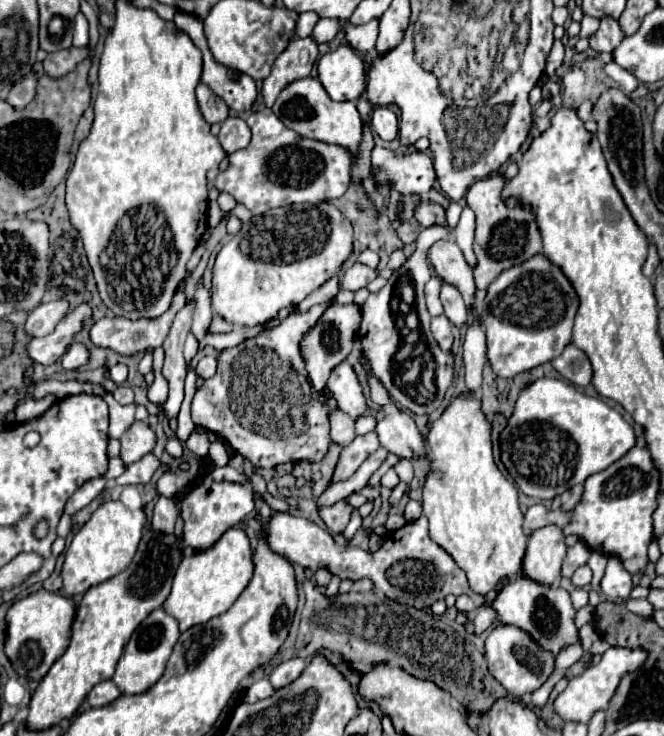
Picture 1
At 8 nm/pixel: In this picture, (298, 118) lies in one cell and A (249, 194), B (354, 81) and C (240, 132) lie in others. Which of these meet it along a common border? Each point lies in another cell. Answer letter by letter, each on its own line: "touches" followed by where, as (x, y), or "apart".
A: touches (309, 137)
B: touches (330, 96)
C: apart

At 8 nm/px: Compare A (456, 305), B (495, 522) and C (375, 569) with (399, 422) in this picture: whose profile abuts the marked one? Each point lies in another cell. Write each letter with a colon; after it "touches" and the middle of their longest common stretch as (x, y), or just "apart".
A: apart
B: touches (427, 448)
C: apart

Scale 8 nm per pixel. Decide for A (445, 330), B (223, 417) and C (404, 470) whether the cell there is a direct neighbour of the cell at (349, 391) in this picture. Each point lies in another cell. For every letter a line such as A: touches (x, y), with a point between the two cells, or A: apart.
A: apart
B: touches (332, 395)
C: apart

